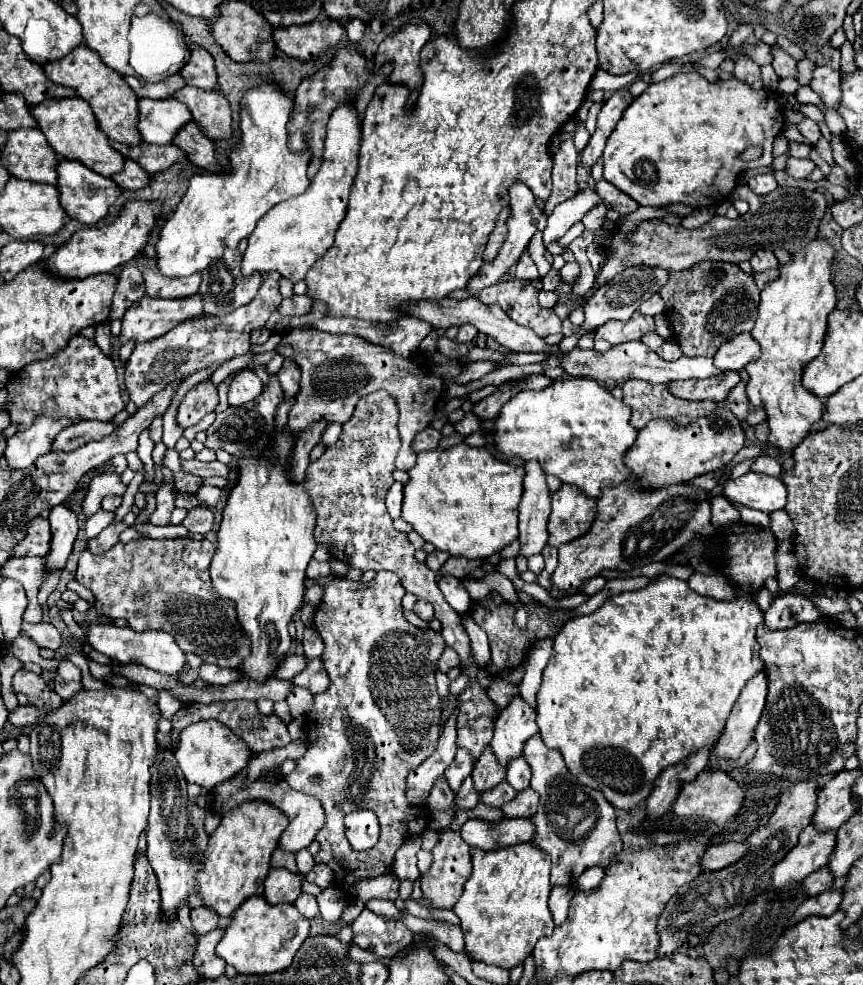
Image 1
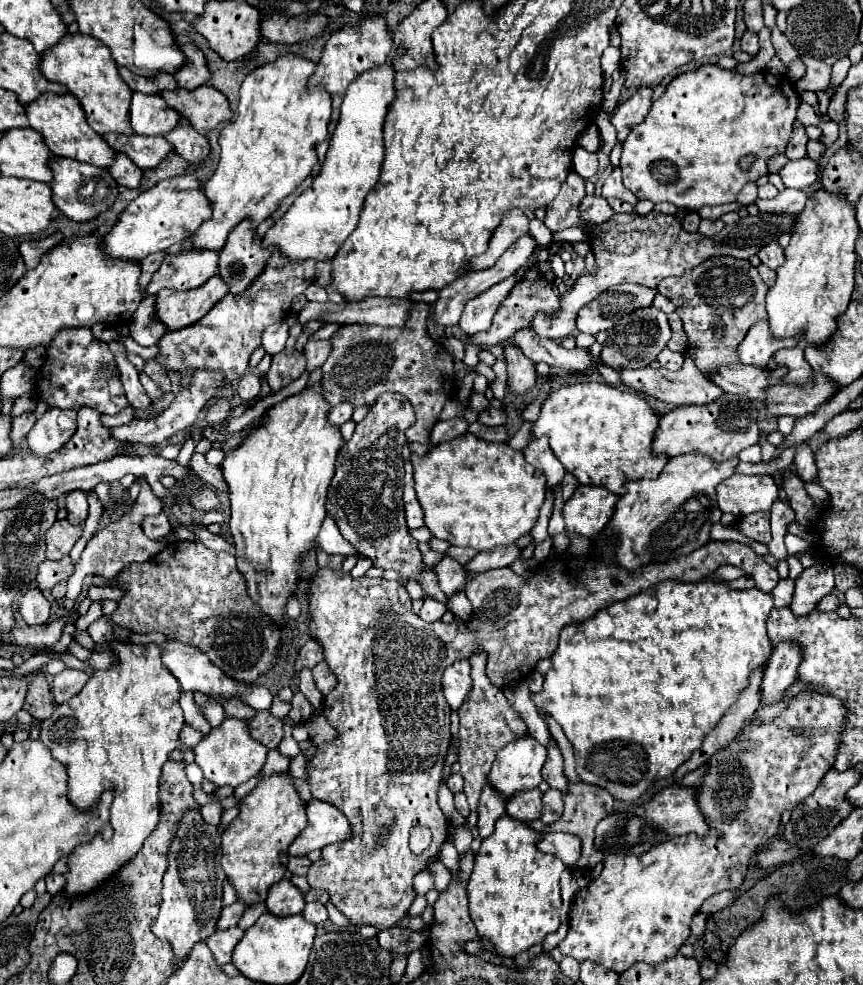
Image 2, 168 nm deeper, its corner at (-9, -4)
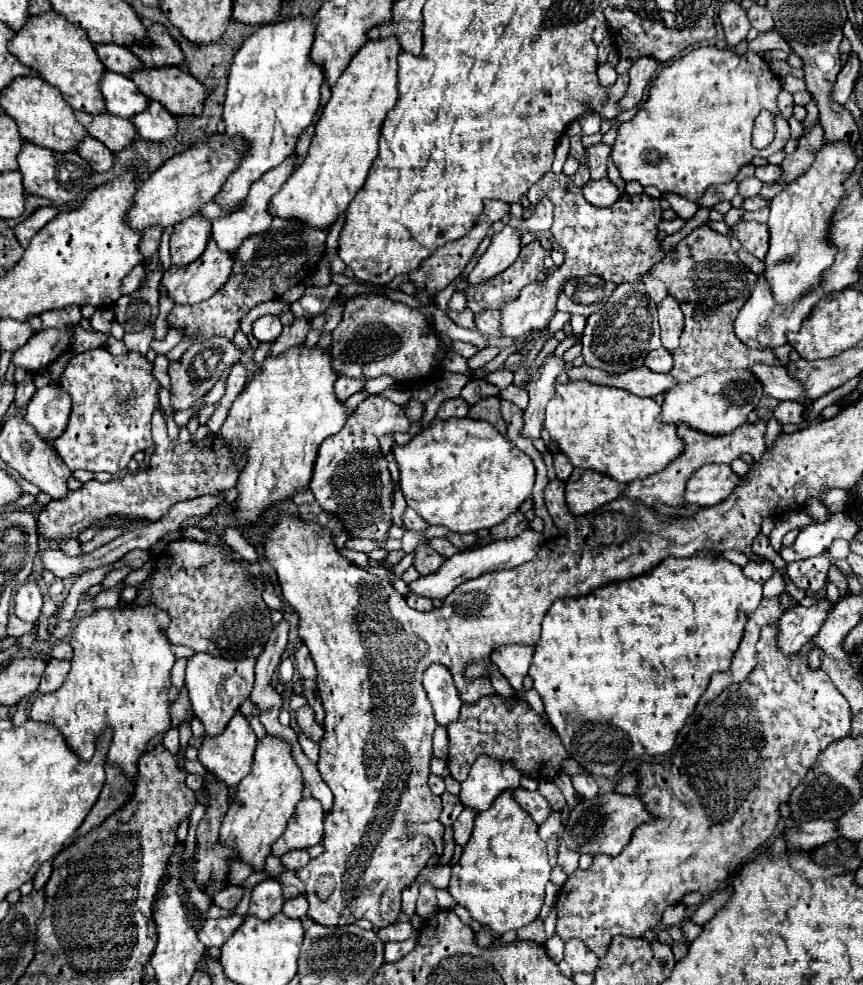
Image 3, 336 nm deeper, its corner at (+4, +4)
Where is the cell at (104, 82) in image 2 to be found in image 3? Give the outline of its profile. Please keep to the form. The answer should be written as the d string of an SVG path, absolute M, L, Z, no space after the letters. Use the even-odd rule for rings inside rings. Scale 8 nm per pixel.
M54 10L30 16L28 24L24 24L24 28L16 32L8 42L8 52L12 52L28 68L36 70L40 78L44 78L50 86L56 86L74 110L82 110L88 114L104 112L104 100L98 84L106 68L96 56L86 32L70 24L64 16L56 14Z

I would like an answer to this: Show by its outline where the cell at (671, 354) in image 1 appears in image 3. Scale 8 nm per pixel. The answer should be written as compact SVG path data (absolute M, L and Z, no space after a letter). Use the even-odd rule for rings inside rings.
M658 348L652 350L646 360L644 366L648 366L652 372L660 372L660 374L668 374L672 370L672 354L666 348Z

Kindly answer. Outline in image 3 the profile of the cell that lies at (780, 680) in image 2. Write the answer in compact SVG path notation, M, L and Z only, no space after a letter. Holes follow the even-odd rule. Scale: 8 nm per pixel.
M820 598L818 604L804 608L796 606L784 612L784 616L778 620L780 622L780 638L778 638L778 648L784 654L796 654L806 646L812 636L816 636L820 624L828 618L828 612L834 608L830 598Z

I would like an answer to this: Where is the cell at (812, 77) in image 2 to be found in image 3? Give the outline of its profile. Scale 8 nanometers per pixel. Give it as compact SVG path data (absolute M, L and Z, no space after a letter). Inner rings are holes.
M774 30L774 32L762 32L762 34L758 34L756 40L748 42L748 50L750 50L750 52L760 52L760 50L766 52L766 48L782 48L784 52L790 52L790 50L792 50L792 48L786 44L786 40L784 40L776 30Z

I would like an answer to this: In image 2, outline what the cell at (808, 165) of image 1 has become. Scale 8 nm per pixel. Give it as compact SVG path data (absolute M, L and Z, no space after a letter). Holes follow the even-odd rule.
M809 156L801 160L791 160L781 168L779 176L787 188L809 188L817 180L817 162L813 162Z

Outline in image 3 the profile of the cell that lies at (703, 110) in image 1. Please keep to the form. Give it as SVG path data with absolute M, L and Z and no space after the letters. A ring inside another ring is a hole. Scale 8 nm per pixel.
M700 46L674 60L672 66L664 68L658 78L652 80L648 100L630 122L618 126L618 136L612 146L612 160L624 180L636 180L642 186L656 186L660 192L674 192L696 202L708 186L730 182L744 164L750 164L754 156L768 158L784 148L790 138L790 128L776 106L776 96L780 90L780 78L758 54L752 52L738 56L728 48ZM760 110L770 110L776 114L776 138L766 150L756 150L750 144L752 126Z

